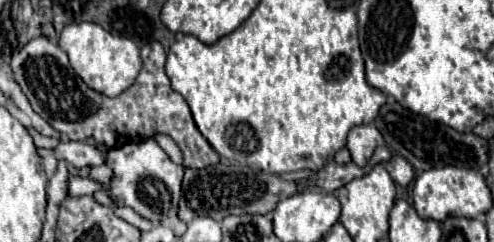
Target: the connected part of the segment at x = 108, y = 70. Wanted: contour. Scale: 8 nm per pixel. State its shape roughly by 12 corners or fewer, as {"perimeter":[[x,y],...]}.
{"perimeter":[[93,22],[59,46],[83,82],[111,98],[141,70],[137,44]]}

